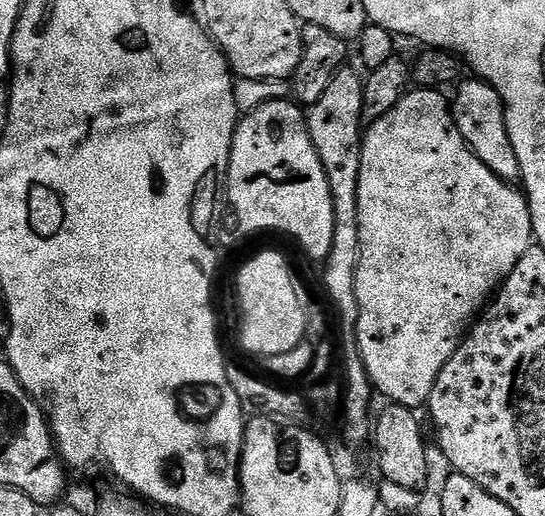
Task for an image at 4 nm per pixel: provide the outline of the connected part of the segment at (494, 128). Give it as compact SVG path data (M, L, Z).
M481 80L463 81L452 94L452 113L460 136L478 159L490 169L501 182L517 183L522 177L520 160L516 160L516 151L512 149L512 140L508 140L508 128L504 120L504 108L496 88Z

